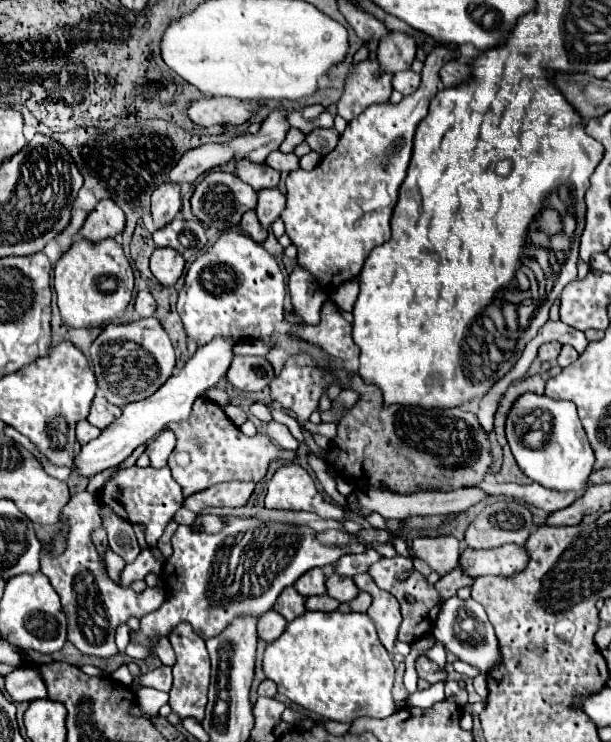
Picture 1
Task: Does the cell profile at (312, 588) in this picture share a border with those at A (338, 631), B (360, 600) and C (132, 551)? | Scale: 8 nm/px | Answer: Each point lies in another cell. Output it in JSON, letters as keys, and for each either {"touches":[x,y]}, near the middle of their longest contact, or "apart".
{"A":"apart","B":"apart","C":"apart"}

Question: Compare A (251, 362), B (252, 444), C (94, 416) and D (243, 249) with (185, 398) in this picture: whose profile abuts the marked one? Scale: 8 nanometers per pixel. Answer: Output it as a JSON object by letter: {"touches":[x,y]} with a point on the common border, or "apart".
{"A":{"touches":[229,365]},"B":{"touches":[188,416]},"C":{"touches":[113,421]},"D":{"touches":[217,337]}}

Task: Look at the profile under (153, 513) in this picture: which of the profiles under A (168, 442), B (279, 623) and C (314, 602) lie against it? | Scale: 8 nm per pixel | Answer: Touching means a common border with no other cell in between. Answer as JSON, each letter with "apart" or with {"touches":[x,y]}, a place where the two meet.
{"A":{"touches":[157,467]},"B":"apart","C":"apart"}

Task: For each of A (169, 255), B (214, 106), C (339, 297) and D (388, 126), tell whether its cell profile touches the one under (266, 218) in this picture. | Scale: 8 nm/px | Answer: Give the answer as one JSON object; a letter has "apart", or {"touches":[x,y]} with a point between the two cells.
{"A":"apart","B":"apart","C":"apart","D":{"touches":[284,207]}}

